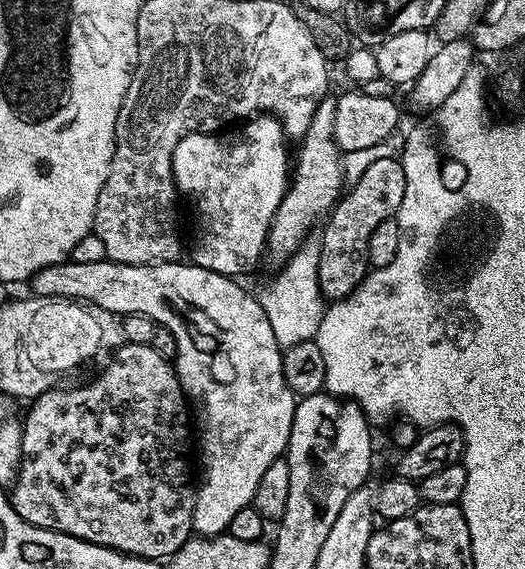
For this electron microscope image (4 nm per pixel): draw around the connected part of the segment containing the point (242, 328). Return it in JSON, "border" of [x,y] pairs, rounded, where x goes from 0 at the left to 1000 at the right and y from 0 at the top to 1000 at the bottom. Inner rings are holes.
{"border":[[[122,457],[107,467],[72,475],[55,496],[67,517],[141,524],[168,538],[190,538],[221,555],[272,552],[290,559],[297,573],[312,573],[330,587],[335,599],[333,659],[370,715],[375,784],[387,789],[387,849],[377,849],[371,870],[371,924],[402,924],[404,940],[427,937],[450,900],[484,884],[490,849],[505,822],[512,822],[520,808],[541,803],[566,712],[560,689],[543,675],[539,615],[520,591],[520,576],[512,576],[505,541],[484,515],[478,518],[448,496],[453,494],[446,487],[398,478],[349,457],[297,460],[293,467],[202,457],[185,464],[147,464]]]}

